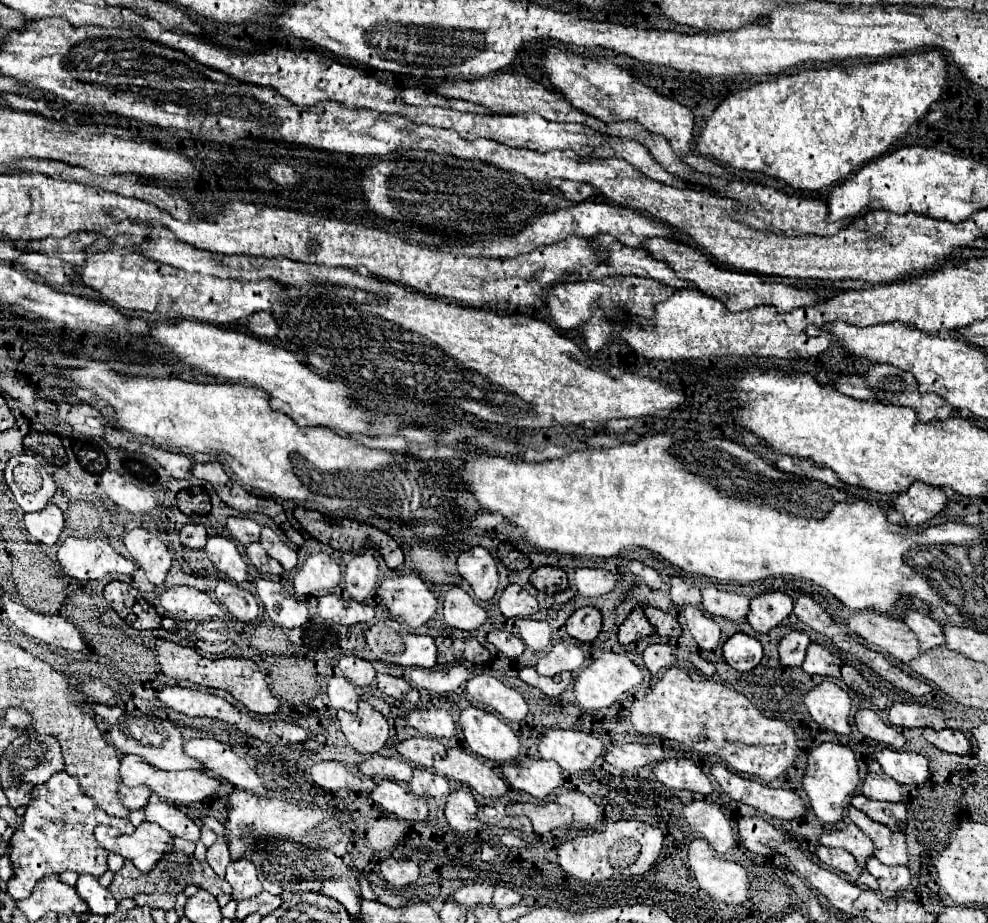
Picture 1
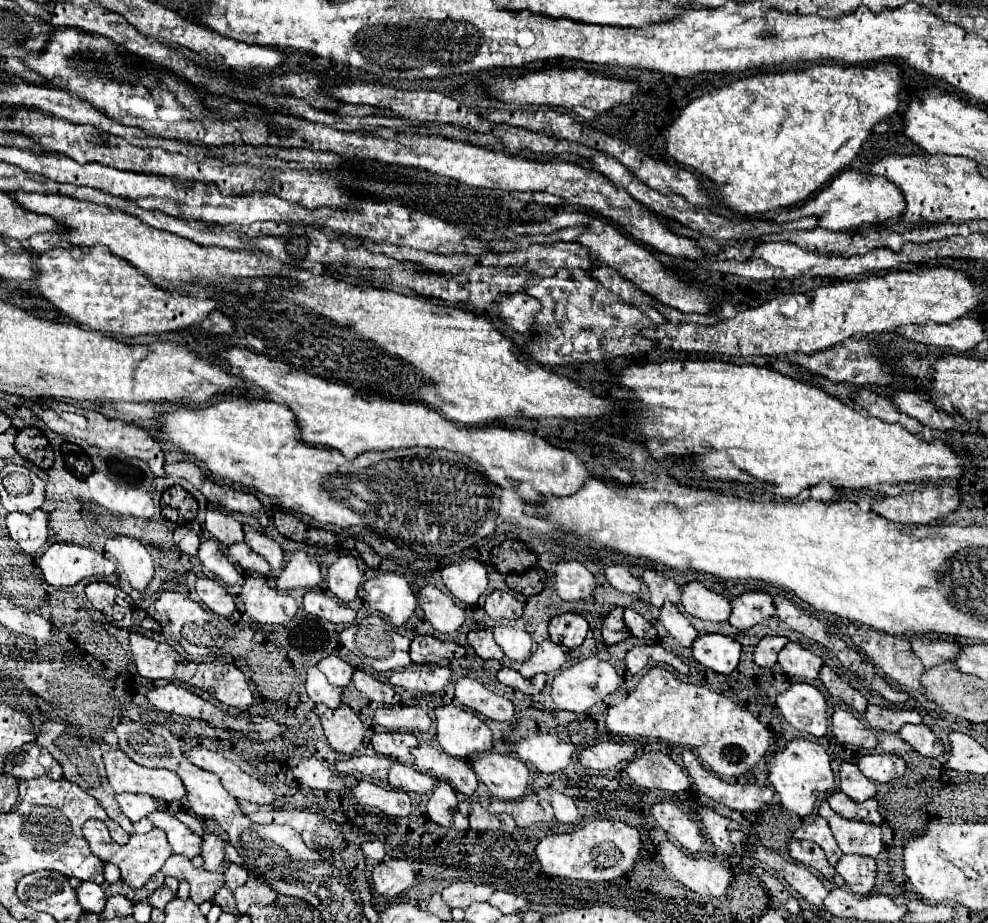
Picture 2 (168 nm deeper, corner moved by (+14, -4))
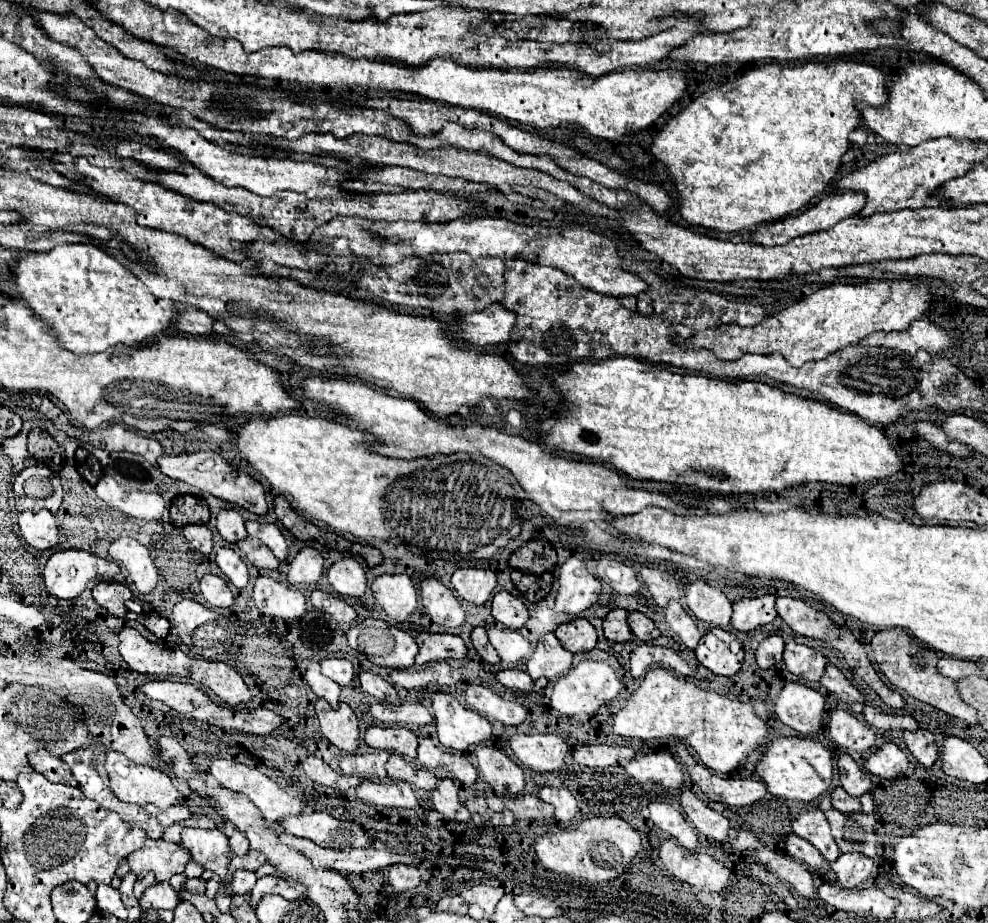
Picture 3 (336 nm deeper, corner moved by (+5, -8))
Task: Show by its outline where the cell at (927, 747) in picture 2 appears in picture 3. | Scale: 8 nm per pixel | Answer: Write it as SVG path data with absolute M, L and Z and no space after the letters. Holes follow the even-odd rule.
M916 730L916 732L904 732L904 742L910 754L922 764L922 766L932 766L938 758L938 748L934 744L934 734L928 730Z

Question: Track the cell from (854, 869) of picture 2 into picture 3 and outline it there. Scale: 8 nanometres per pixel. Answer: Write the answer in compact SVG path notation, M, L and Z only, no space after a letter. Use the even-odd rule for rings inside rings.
M852 852L852 854L840 854L838 860L830 862L830 868L834 870L836 880L842 884L842 888L856 888L872 874L876 864L872 858Z

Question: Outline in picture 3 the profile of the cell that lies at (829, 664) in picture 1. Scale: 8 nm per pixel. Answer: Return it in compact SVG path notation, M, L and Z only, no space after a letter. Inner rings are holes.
M788 640L786 648L784 648L784 664L794 676L800 676L810 682L818 682L824 674L826 658L822 652L818 652L814 648Z

